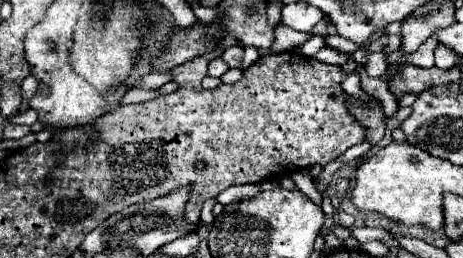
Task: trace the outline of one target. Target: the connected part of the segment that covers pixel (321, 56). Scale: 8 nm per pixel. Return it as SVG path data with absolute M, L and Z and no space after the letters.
M324 47L315 56L314 59L332 65L343 65L349 59L352 59L352 55L348 53L341 53L337 50Z

